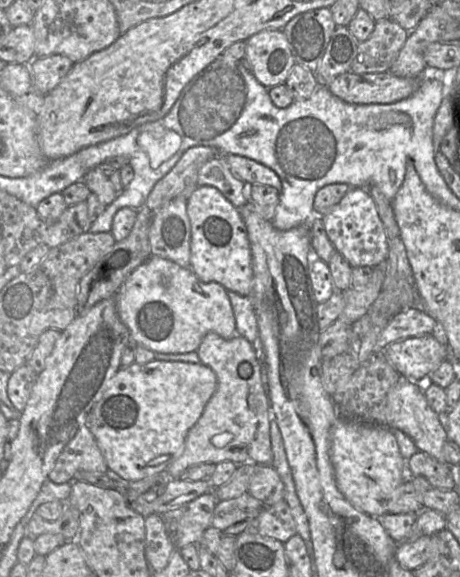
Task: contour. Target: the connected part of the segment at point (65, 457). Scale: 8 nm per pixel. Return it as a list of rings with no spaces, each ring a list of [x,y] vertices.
[[[93,411],[64,447],[48,479],[56,484],[73,482],[79,472],[107,473],[109,468],[93,435]]]

